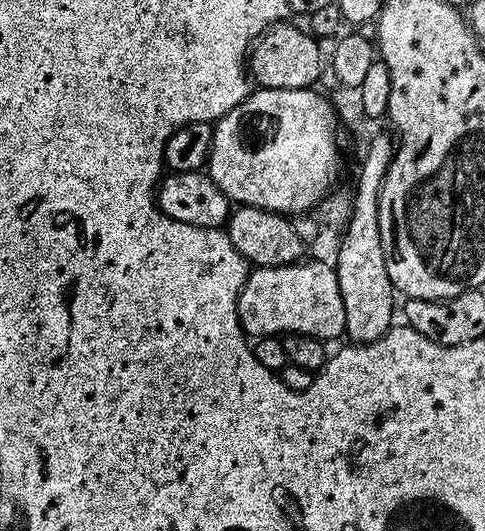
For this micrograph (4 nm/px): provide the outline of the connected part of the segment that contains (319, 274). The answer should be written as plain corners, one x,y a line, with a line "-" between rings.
304,260
289,266
265,266
252,268
247,275
247,282
237,303
239,325
248,338
279,337
294,335
297,337
316,337
324,343
331,343
334,337
344,336
345,303
341,303
341,287
337,283
337,275
330,264
323,261

